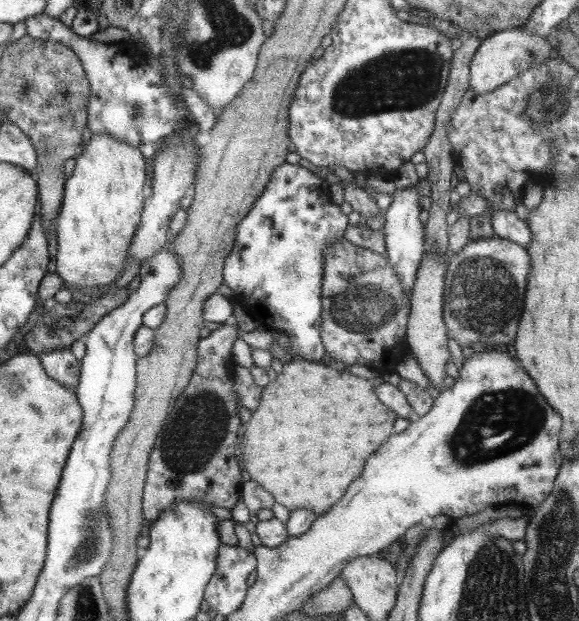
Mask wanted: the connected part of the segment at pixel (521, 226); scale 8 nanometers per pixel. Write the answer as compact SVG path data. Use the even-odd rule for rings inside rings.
M497 210L491 215L491 228L493 233L500 238L528 247L531 237L530 229L523 220L517 217L514 211Z

